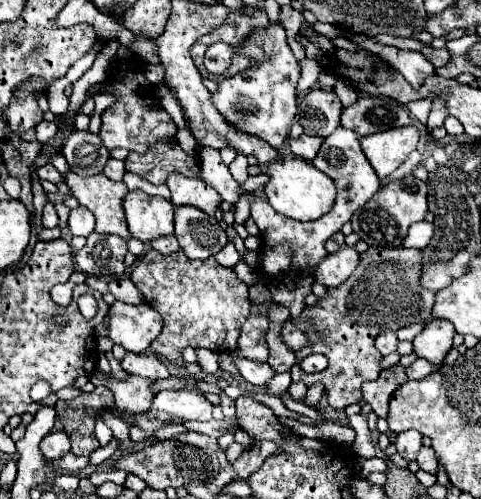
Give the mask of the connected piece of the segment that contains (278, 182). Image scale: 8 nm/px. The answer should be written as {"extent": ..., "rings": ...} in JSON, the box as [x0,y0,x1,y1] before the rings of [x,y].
{"extent":[265,156,335,220],"rings":[[[279,156],[275,162],[267,164],[267,184],[265,196],[269,204],[283,216],[293,220],[317,220],[327,214],[335,202],[335,184],[329,176],[319,172],[311,162],[297,156]]]}

